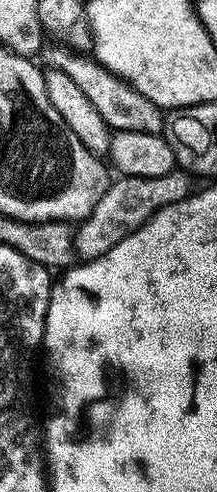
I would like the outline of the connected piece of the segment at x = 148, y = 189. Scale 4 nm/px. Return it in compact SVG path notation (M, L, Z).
M176 170L161 178L133 178L124 176L116 179L111 188L97 202L91 215L77 228L77 256L80 261L96 260L116 251L122 240L129 238L138 228L145 226L155 214L171 204L180 204L192 195L192 177L182 170Z

